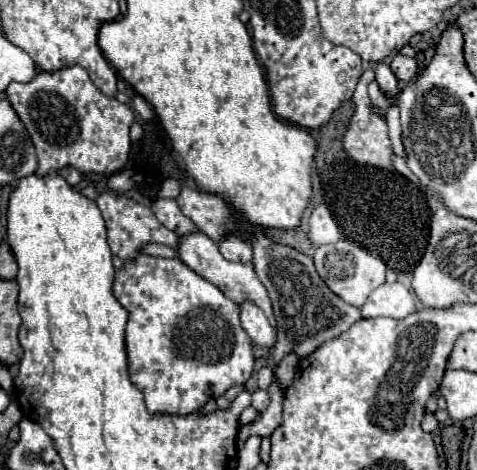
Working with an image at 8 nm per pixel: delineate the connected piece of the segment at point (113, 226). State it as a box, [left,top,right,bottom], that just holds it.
[97,191,177,261]

